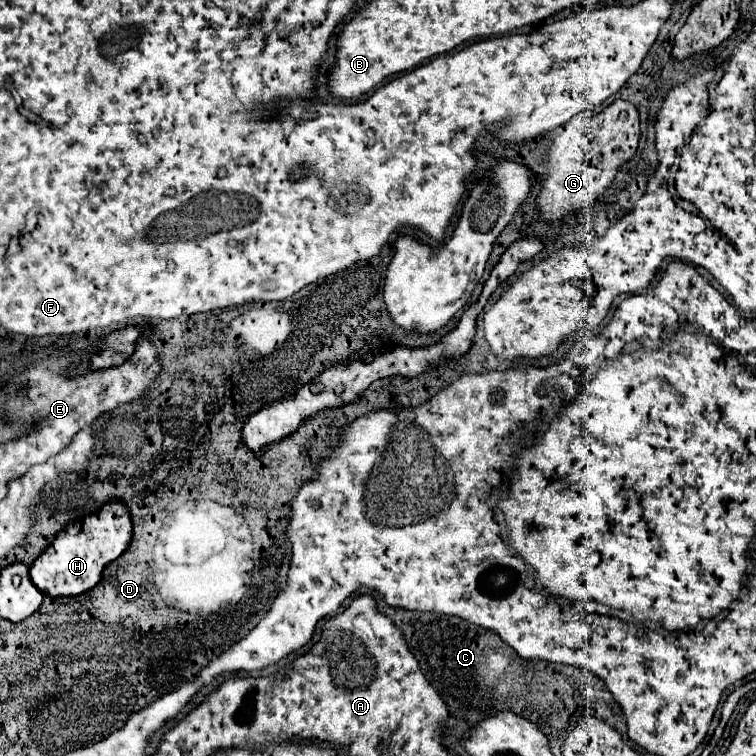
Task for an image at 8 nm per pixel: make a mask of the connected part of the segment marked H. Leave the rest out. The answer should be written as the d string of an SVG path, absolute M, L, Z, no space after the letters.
M118 499L108 501L100 507L100 511L76 521L68 523L50 547L38 555L38 559L30 565L30 577L34 585L50 597L68 597L68 595L80 595L90 591L102 577L104 567L118 559L130 545L132 539L132 521L130 511L126 505Z

